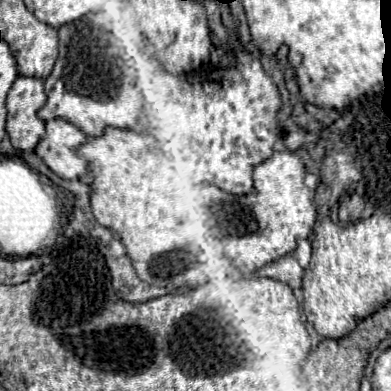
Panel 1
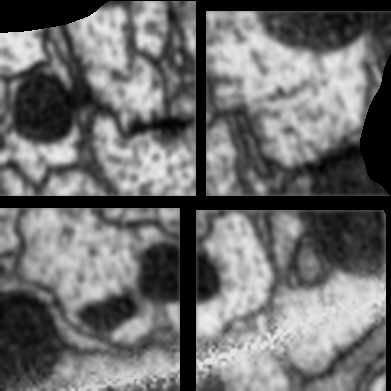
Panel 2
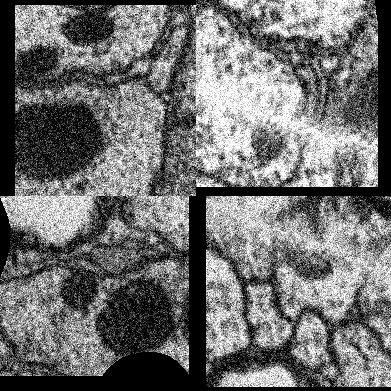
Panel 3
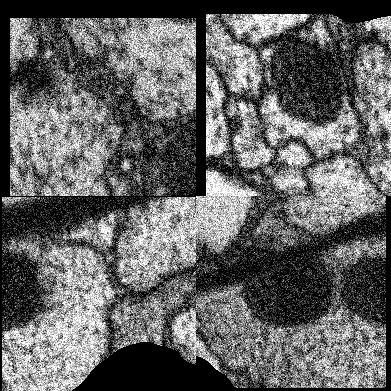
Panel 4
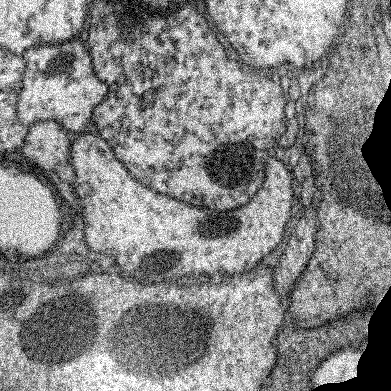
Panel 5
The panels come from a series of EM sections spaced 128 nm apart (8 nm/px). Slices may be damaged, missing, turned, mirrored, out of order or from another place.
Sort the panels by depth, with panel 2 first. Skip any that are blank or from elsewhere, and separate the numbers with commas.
2, 1, 4, 3, 5

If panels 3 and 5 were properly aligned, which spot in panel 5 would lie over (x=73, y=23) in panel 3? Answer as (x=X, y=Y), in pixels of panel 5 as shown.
(x=198, y=220)

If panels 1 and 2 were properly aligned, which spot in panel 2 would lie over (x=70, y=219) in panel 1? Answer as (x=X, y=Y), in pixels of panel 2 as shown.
(x=3, y=287)

